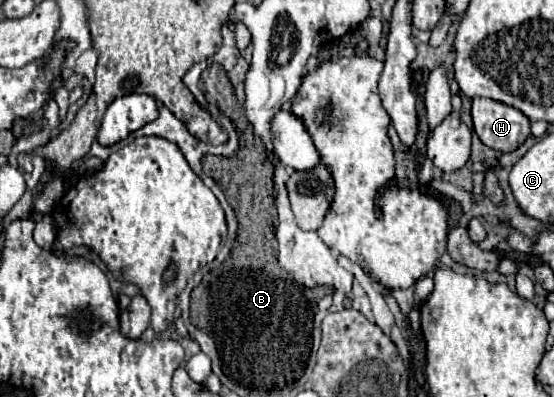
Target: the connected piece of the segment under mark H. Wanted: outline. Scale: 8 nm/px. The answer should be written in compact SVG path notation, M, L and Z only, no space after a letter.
M473 99L471 117L479 139L495 151L511 153L529 137L529 119L521 111L501 105L499 101Z

